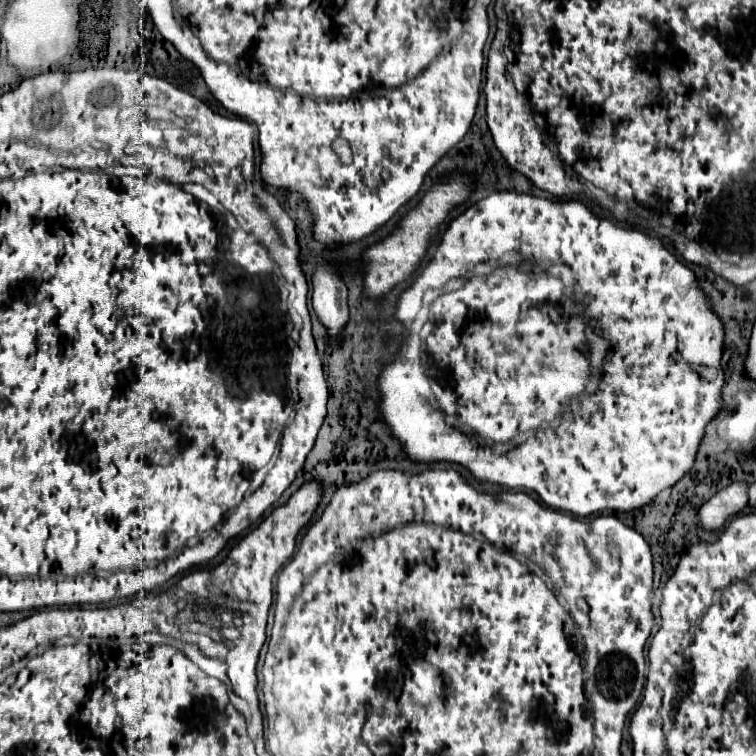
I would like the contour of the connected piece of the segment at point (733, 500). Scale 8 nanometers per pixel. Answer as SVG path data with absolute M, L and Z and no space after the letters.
M729 484L721 492L717 492L709 502L705 502L699 510L699 520L705 528L715 530L725 524L725 520L737 512L741 512L747 502L749 484Z

